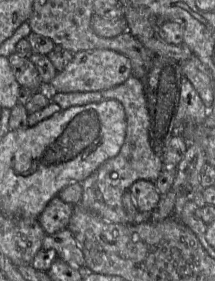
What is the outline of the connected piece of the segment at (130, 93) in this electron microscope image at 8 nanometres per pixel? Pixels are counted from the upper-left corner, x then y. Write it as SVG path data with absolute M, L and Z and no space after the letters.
M131 75L125 82L107 90L71 93L51 92L50 98L62 109L96 103L103 99L115 99L123 105L126 118L126 134L123 145L115 157L106 160L95 172L81 182L83 195L79 204L85 210L107 222L129 224L126 211L122 204L123 194L137 180L155 182L164 168L162 158L157 156L150 146L150 117L143 80Z

